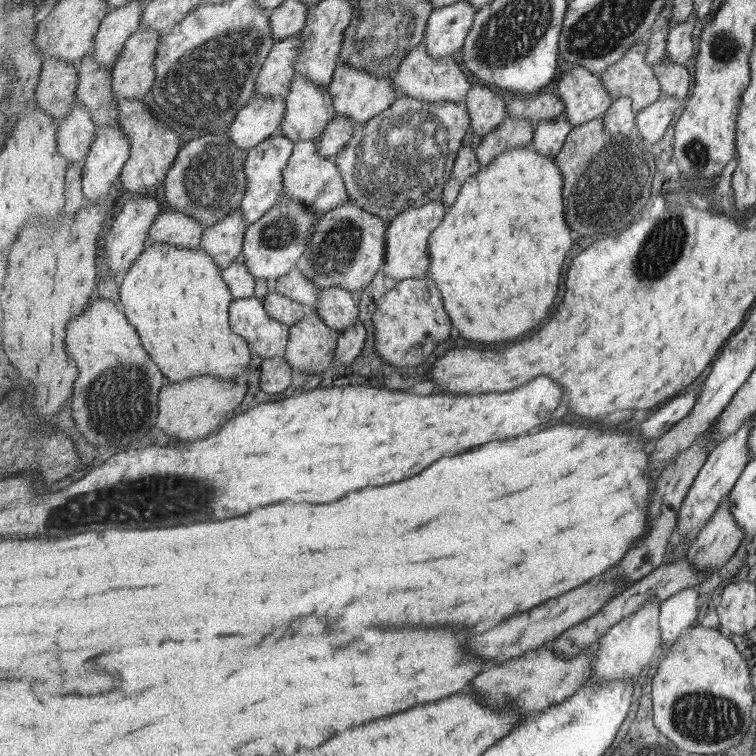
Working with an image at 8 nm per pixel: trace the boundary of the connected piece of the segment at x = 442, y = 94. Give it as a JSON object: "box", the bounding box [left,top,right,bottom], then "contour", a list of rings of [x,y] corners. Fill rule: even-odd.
{"box":[393,42,473,103],"contour":[[[421,42],[401,62],[399,72],[396,72],[393,77],[393,90],[398,96],[405,94],[419,100],[427,100],[427,102],[437,103],[437,101],[447,100],[449,103],[461,103],[466,100],[473,84],[469,82],[469,76],[465,74],[465,70],[461,70],[459,58],[460,52],[451,56],[433,58],[427,52],[426,42]]]}

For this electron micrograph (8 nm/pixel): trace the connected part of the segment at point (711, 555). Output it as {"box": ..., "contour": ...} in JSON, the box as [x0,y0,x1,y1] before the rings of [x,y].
{"box":[685,495,746,572],"contour":[[[727,495],[711,521],[699,531],[699,537],[690,546],[685,558],[695,563],[699,569],[716,572],[735,556],[737,548],[746,538],[743,527],[731,511],[733,507]]]}

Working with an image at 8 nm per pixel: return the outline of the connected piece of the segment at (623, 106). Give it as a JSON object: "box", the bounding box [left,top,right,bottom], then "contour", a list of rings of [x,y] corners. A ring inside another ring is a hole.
{"box":[604,97,637,137],"contour":[[[621,97],[615,100],[604,115],[604,132],[607,135],[629,137],[636,130],[637,114],[632,109],[633,98]]]}

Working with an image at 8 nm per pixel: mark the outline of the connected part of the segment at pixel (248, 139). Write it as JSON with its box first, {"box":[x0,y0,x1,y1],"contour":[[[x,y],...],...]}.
{"box":[226,95,286,151],"contour":[[[255,95],[240,110],[236,120],[226,132],[239,148],[250,151],[265,140],[280,134],[285,119],[286,98],[283,96]]]}

